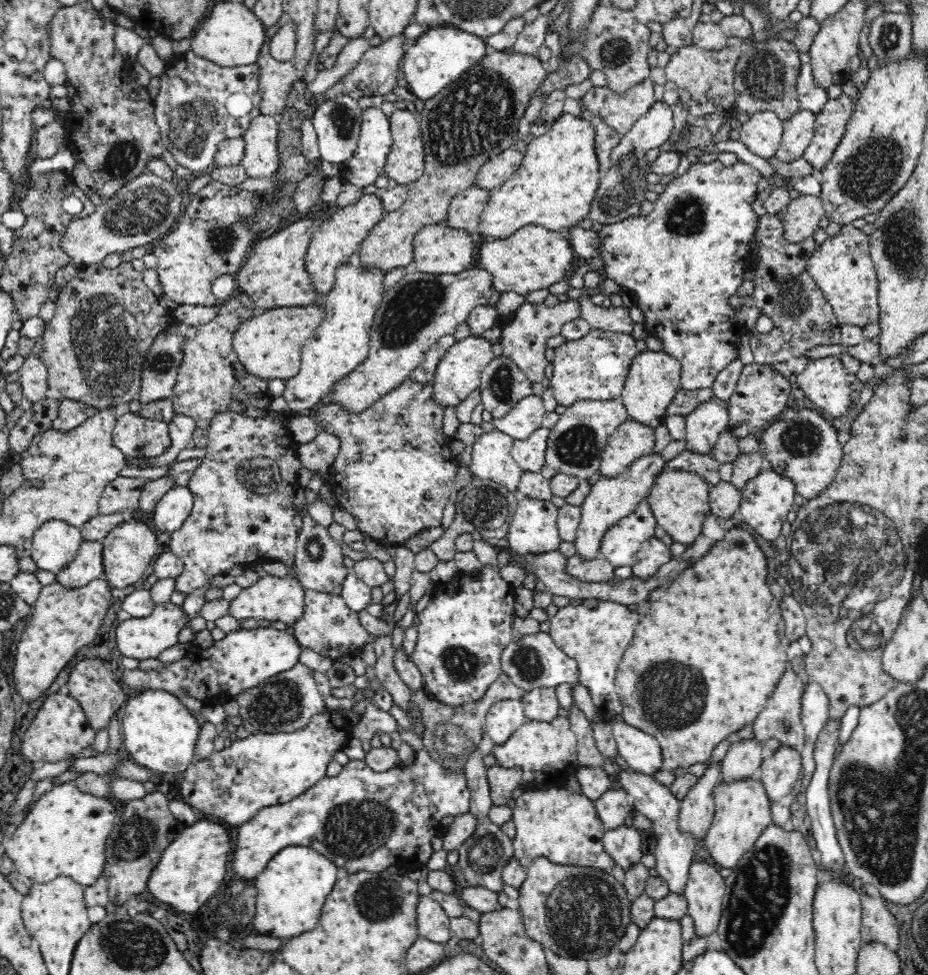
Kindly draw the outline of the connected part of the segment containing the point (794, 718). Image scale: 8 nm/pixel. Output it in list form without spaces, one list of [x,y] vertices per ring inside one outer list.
[[[795,668],[786,670],[768,697],[762,712],[753,720],[754,736],[760,743],[768,740],[768,738],[776,738],[781,745],[792,748],[800,749],[805,744],[805,730],[801,723],[800,714],[802,694],[806,684],[798,675],[799,673]]]

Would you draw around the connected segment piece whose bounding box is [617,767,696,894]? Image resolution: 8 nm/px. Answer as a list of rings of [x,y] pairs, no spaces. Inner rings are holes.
[[[620,768],[617,780],[626,795],[632,800],[633,810],[643,814],[652,826],[650,836],[656,843],[654,855],[656,859],[657,874],[669,884],[671,892],[682,894],[688,880],[688,868],[694,861],[694,850],[696,850],[696,838],[689,832],[682,832],[679,827],[679,809],[681,802],[672,794],[672,791],[660,784],[653,776],[642,774],[637,770]]]

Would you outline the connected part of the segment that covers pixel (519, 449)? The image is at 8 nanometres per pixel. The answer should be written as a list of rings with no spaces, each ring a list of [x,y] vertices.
[[[542,425],[524,440],[514,440],[511,455],[513,459],[525,470],[537,472],[544,466],[544,450],[550,429]]]

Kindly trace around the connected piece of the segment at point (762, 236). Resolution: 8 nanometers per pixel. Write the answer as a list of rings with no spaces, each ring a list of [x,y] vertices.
[[[780,214],[762,215],[755,235],[759,236],[758,259],[750,297],[752,306],[759,309],[760,316],[768,316],[774,327],[768,334],[756,333],[749,338],[753,362],[772,365],[802,356],[817,346],[840,345],[841,325],[807,269],[807,261],[818,250],[818,242],[813,237],[804,238],[802,242],[787,240]]]

